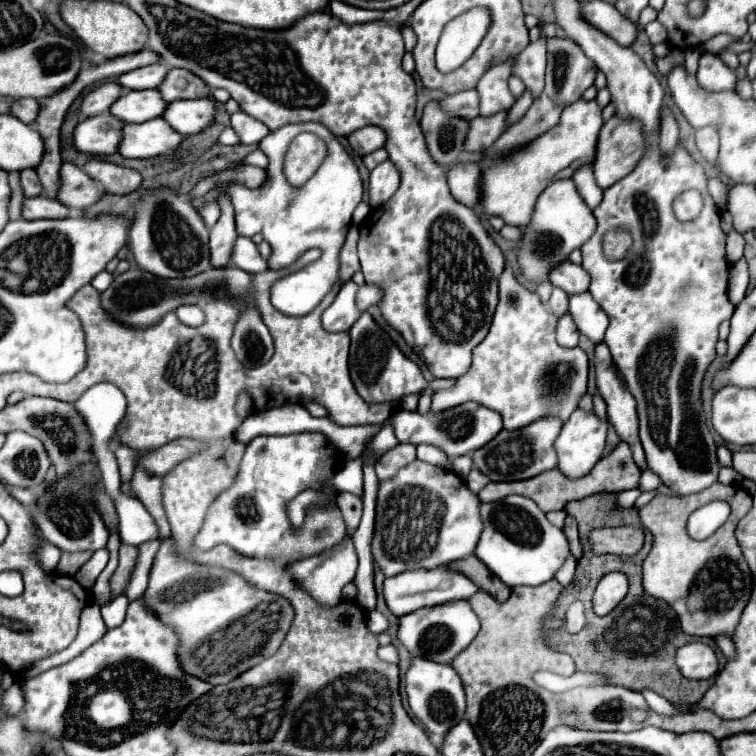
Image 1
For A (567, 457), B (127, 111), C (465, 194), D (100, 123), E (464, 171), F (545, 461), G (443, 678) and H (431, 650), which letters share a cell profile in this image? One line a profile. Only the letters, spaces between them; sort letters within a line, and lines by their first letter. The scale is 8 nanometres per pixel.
A
B
C E
D
F
G
H

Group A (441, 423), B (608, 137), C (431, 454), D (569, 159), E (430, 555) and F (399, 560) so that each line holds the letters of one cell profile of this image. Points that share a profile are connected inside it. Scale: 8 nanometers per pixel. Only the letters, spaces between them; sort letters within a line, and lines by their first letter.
A
B
C
D
E F

